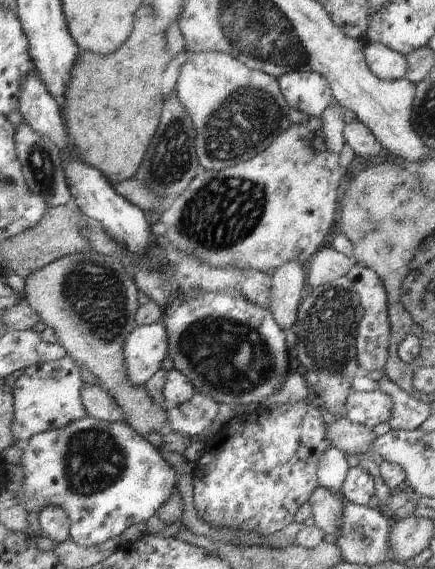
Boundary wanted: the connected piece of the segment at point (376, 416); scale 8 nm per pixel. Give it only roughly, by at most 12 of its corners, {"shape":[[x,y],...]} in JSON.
{"shape":[[383,390],[353,391],[345,416],[373,426],[391,420],[393,399]]}

